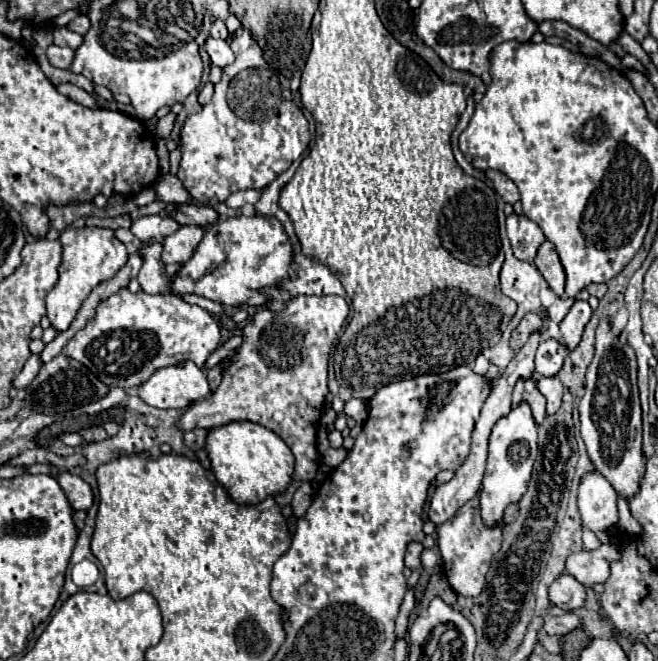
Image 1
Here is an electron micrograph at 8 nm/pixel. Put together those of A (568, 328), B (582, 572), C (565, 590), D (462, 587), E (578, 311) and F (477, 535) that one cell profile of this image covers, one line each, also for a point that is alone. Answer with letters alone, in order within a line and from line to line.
A E
B
C
D F

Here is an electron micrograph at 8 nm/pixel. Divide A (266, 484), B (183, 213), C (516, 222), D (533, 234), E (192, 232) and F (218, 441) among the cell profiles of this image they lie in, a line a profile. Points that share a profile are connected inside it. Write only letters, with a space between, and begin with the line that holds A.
A F
B
C D
E

